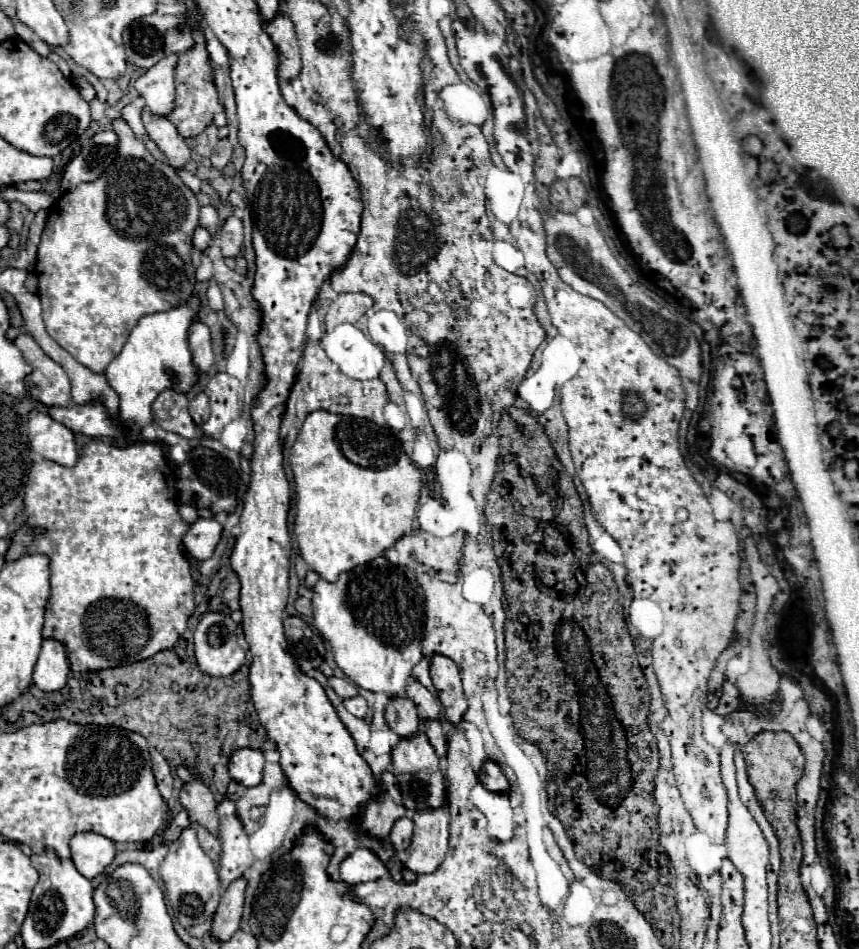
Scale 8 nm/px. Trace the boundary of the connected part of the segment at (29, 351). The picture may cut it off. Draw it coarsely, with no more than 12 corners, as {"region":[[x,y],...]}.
{"region":[[29,334],[13,344],[33,368],[27,394],[45,406],[67,406],[71,386]]}

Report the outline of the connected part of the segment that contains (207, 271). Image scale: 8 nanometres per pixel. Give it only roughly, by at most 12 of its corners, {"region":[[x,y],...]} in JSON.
{"region":[[209,256],[201,258],[197,280],[213,278],[213,264]]}

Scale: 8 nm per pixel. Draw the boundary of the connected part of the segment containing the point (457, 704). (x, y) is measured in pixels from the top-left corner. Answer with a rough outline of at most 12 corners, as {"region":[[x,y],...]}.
{"region":[[433,656],[431,680],[445,718],[459,726],[467,700],[459,668],[451,658]]}

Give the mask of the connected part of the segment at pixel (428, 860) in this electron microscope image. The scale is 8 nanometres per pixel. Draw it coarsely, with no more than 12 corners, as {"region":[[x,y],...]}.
{"region":[[449,812],[413,814],[405,866],[435,872],[447,854]]}

